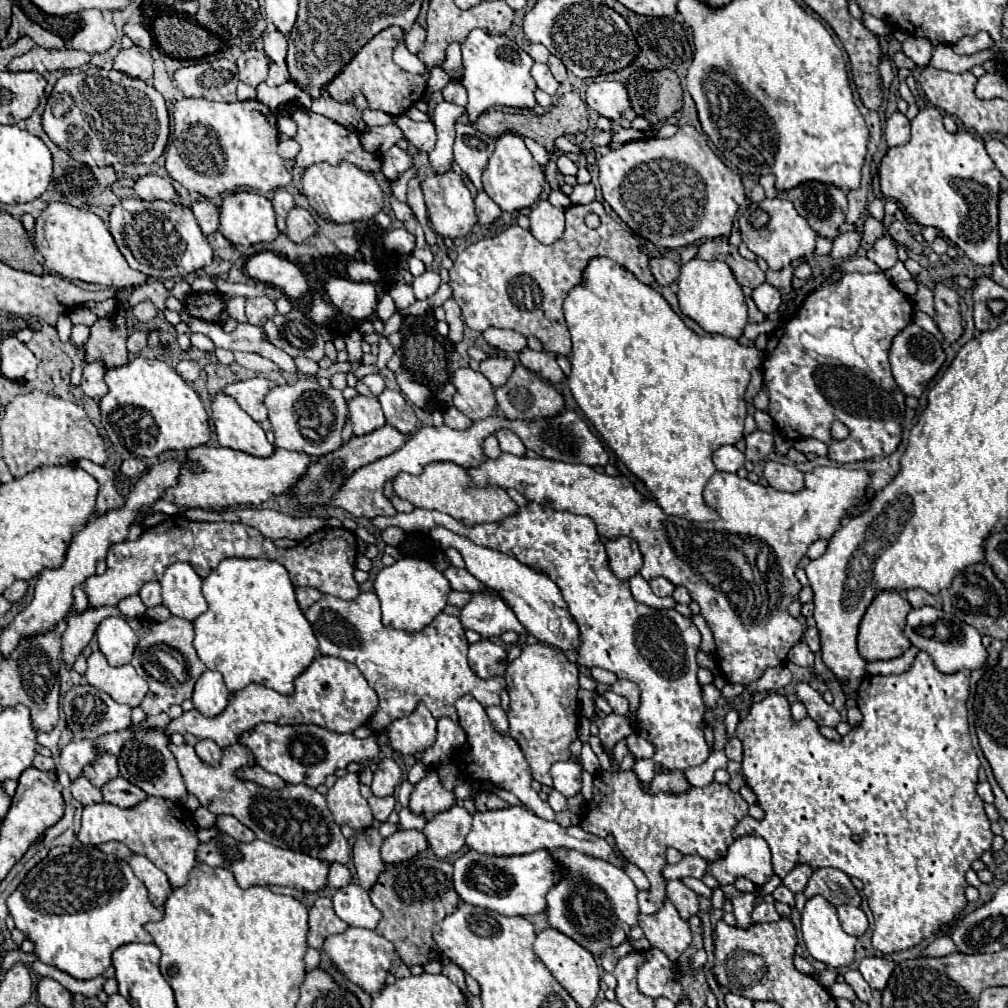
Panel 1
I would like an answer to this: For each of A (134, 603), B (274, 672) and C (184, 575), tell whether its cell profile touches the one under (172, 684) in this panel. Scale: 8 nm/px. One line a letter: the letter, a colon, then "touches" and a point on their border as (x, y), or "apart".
A: touches (135, 618)
B: touches (196, 649)
C: touches (182, 617)

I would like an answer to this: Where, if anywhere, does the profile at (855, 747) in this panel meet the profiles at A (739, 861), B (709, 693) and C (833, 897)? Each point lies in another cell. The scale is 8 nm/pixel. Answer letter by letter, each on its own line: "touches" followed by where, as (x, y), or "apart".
A: touches (766, 842)
B: apart
C: touches (835, 868)

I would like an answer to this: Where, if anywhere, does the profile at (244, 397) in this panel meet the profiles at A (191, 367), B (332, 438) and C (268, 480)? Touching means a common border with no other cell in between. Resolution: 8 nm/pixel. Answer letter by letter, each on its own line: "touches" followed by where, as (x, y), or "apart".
A: apart
B: touches (264, 401)
C: apart

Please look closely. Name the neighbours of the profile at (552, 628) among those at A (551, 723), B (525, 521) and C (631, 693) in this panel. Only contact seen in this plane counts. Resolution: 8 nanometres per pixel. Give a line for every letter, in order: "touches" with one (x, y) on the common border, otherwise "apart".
A: touches (553, 646)
B: touches (524, 564)
C: apart

